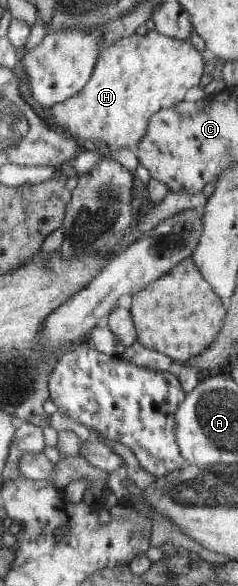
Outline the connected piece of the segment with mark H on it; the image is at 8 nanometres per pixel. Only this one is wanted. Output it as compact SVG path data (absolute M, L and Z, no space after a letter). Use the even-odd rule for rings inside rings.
M155 30L147 31L144 35L134 33L102 48L93 78L88 81L85 88L67 101L50 108L53 123L60 125L66 133L78 138L86 147L91 147L100 139L106 141L112 148L126 146L137 151L142 137L145 136L150 117L160 109L168 108L176 103L180 104L186 90L196 86L198 80L203 78L202 70L204 70L204 60L200 52L192 48L189 40L170 38L158 34Z

